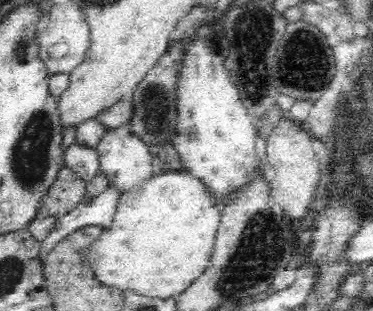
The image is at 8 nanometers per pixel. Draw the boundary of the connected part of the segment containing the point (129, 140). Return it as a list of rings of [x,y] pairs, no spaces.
[[[117,127],[106,128],[95,150],[100,169],[107,175],[110,184],[116,184],[127,191],[152,176],[152,156],[149,146],[140,136],[132,130],[119,136]]]

